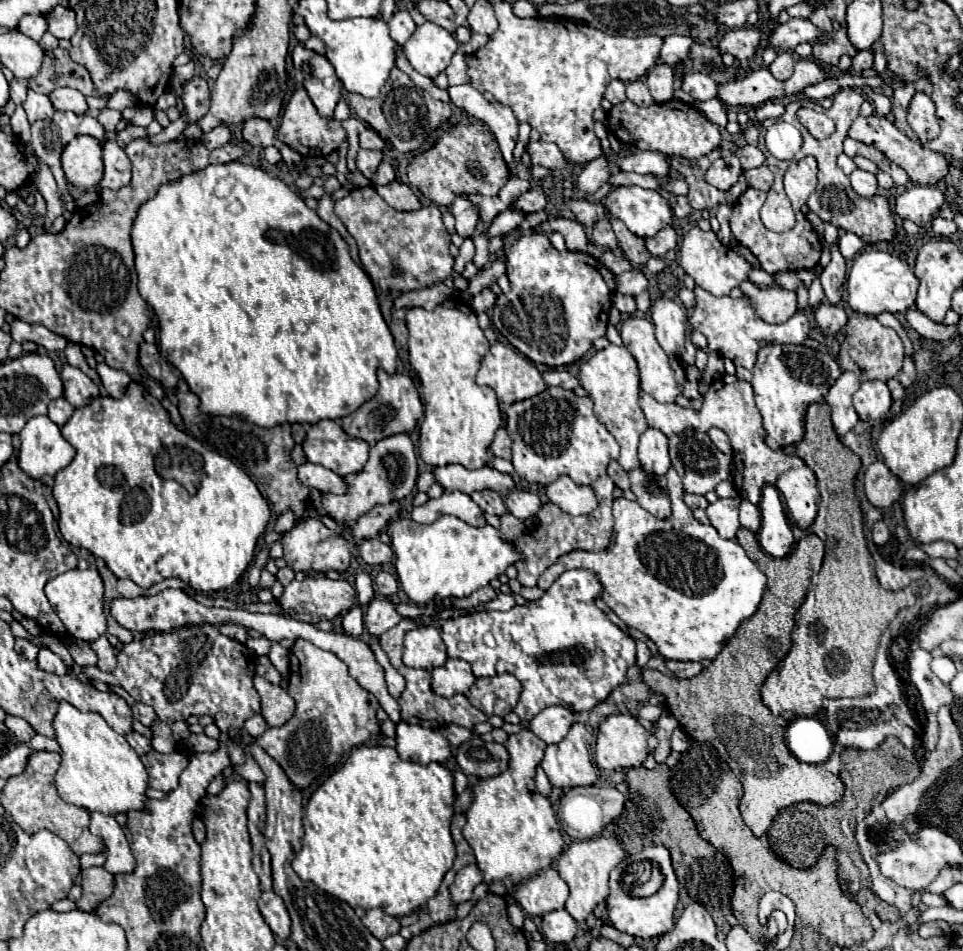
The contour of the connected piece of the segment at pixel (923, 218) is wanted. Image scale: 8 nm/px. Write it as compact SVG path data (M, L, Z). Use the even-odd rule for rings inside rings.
M911 185L895 199L895 213L901 219L909 219L917 225L925 225L937 215L943 203L945 203L945 195L937 187Z

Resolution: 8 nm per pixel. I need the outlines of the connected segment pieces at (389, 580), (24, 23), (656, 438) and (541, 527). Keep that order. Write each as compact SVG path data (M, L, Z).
M379 571L377 573L375 587L377 587L377 593L383 595L383 597L393 597L397 593L397 589L399 589L397 579L391 573L387 573L387 571Z
M25 15L19 21L19 31L25 33L27 37L31 37L33 41L39 41L43 37L43 33L47 31L47 19L41 15Z
M647 429L639 439L641 467L651 475L665 475L671 461L667 453L667 435L657 429Z
M603 475L595 481L595 495L599 497L599 507L589 513L589 515L581 515L581 517L573 517L569 513L563 513L557 505L553 503L545 503L541 507L541 511L537 513L537 525L533 531L525 533L521 539L517 539L517 551L521 551L525 555L523 561L517 561L515 567L519 571L517 581L525 587L535 587L537 585L537 577L551 567L561 555L569 553L569 551L577 551L577 549L585 549L585 551L603 551L609 545L611 533L613 533L613 513L611 513L611 503L613 503L613 481L609 479L609 475Z

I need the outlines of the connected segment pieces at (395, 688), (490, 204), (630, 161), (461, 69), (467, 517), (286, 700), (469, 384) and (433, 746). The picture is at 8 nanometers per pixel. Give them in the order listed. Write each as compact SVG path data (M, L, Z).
M375 651L375 655L377 655L377 661L383 665L383 669L385 669L385 679L387 679L387 689L389 689L389 693L391 693L391 697L399 697L401 693L403 693L403 689L405 689L405 679L391 667L391 663L387 661L387 657L385 657L385 653L383 651Z
M503 187L501 193L497 193L495 197L483 197L483 195L479 195L479 193L461 195L461 197L469 199L473 205L477 205L477 211L479 211L479 217L481 217L483 223L491 223L501 211L505 211L505 209L511 207L511 203L507 201L507 199L509 199L507 195L509 195L509 193L507 193L507 189Z
M635 151L633 155L621 157L621 161L617 161L617 165L621 171L653 175L659 179L669 175L669 163L667 163L665 155L655 153L655 151Z
M457 51L451 59L451 63L445 69L445 75L449 79L451 85L461 85L461 83L469 83L467 77L467 63L465 63L465 53Z
M461 491L443 493L441 497L429 499L425 505L415 507L411 511L411 519L417 523L433 523L441 515L455 515L473 527L487 525L481 507L469 495Z
M255 675L255 689L261 697L261 715L269 727L281 727L295 713L295 701L281 685L273 685Z
M455 297L437 305L433 311L413 307L407 311L405 321L409 329L409 363L421 379L421 397L425 405L425 419L419 429L419 457L425 465L431 467L441 467L449 463L461 463L467 469L485 467L493 461L489 445L495 437L495 431L503 425L503 419L495 391L491 387L481 387L475 383L481 359L485 351L489 351L489 341L477 325L475 311L461 297Z
M397 723L397 751L401 759L415 761L419 765L429 763L445 763L453 757L453 747L437 729L425 729L421 725Z

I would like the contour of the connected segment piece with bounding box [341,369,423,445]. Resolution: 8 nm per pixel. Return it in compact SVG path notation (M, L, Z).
M383 369L377 371L379 377L379 391L377 395L363 403L355 413L347 415L341 419L341 427L349 437L357 437L357 439L365 439L369 445L377 443L379 439L385 439L389 435L395 433L411 433L419 421L419 417L423 415L423 405L419 399L419 393L411 381L409 375L387 375Z

